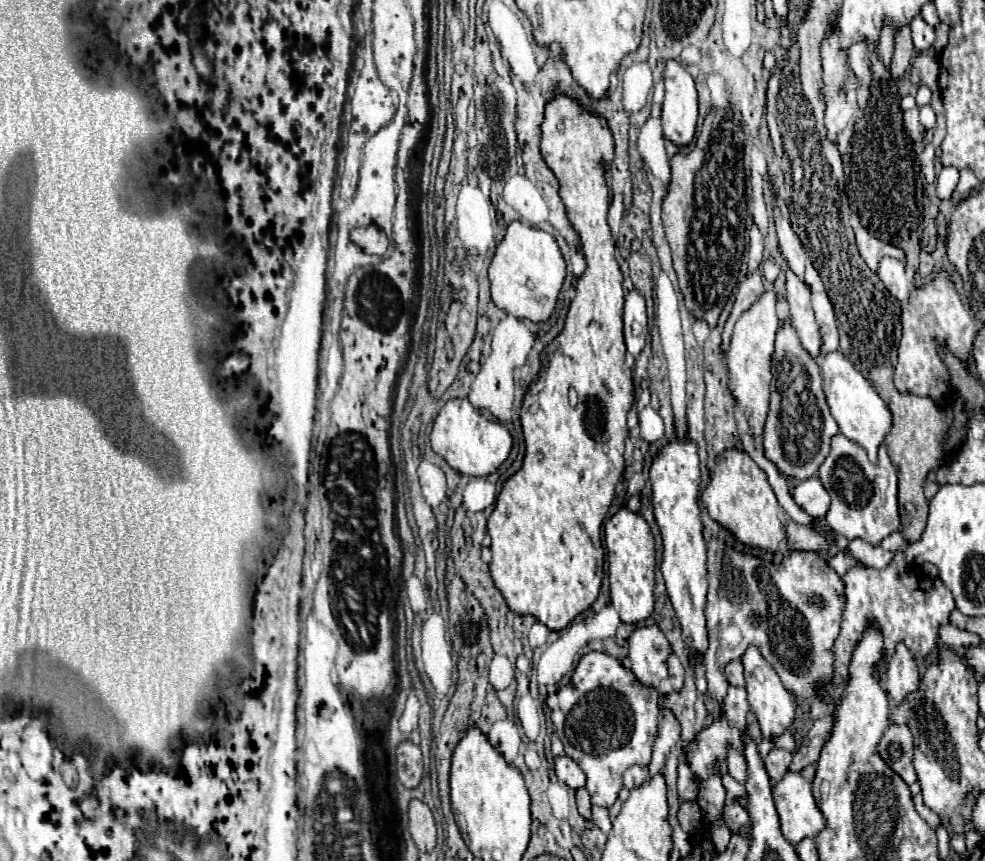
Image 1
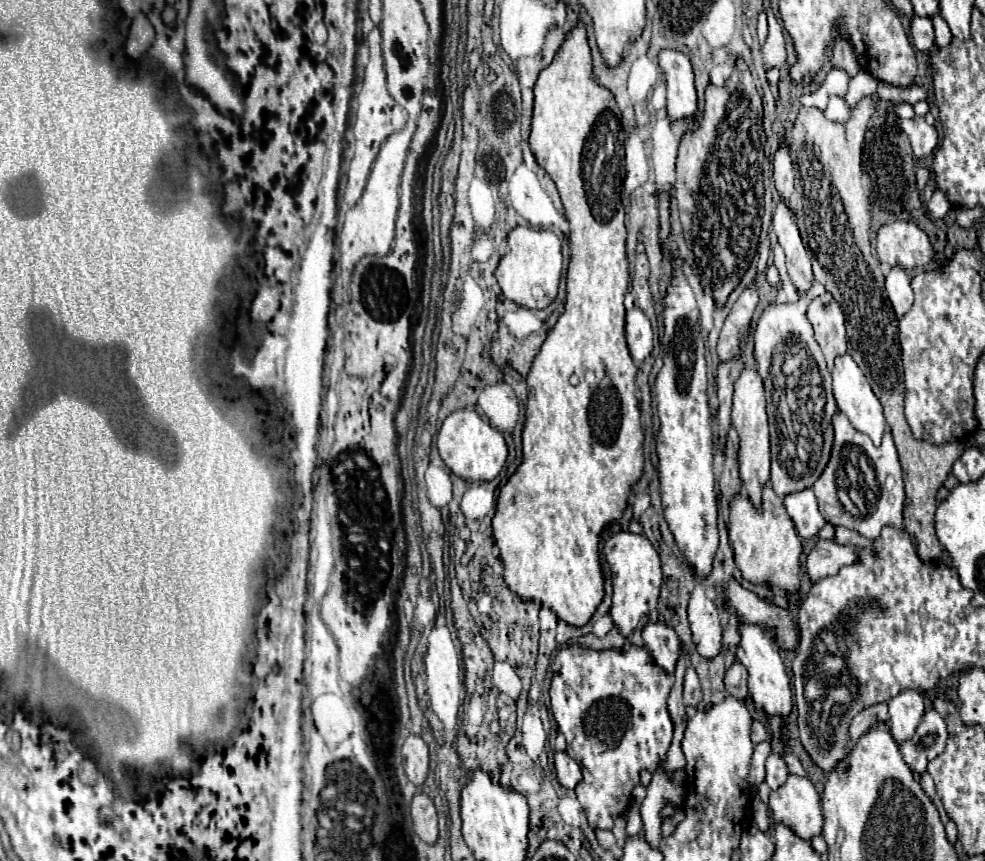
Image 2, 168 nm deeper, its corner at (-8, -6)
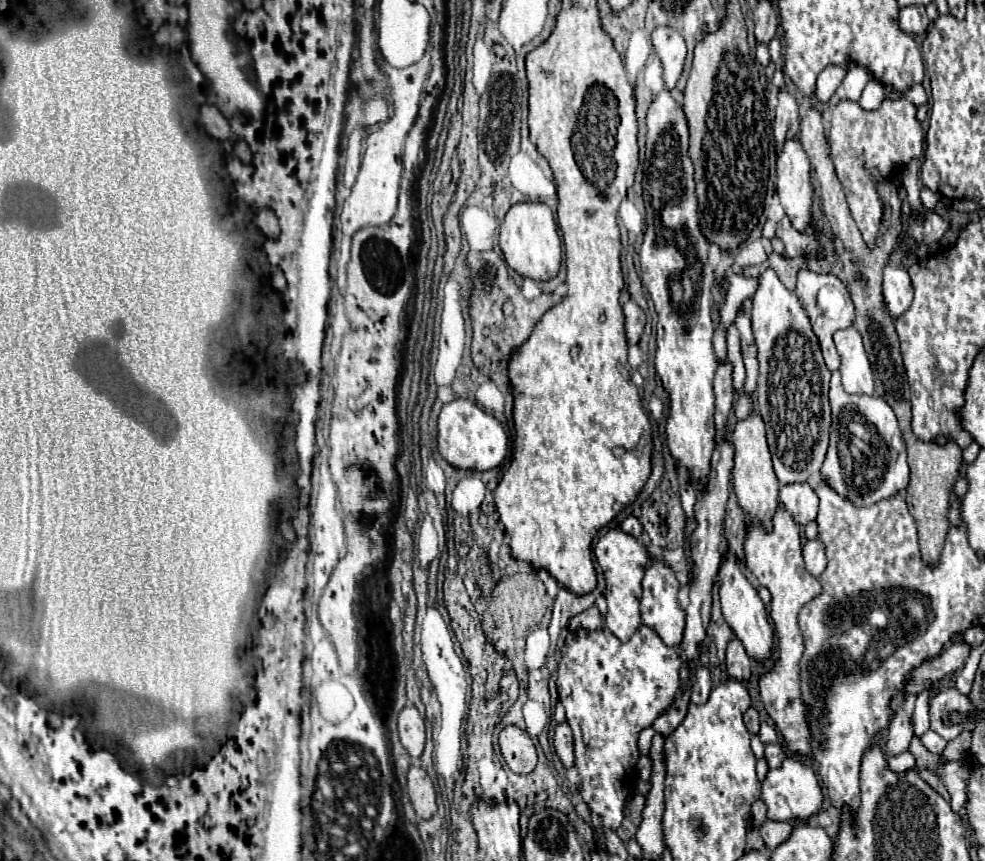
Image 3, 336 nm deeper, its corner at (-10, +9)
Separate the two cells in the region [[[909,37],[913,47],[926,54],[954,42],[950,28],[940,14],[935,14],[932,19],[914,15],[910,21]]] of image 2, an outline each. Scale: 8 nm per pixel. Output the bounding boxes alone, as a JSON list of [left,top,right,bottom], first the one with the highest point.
[[932,14,954,49],[910,15,936,54]]

